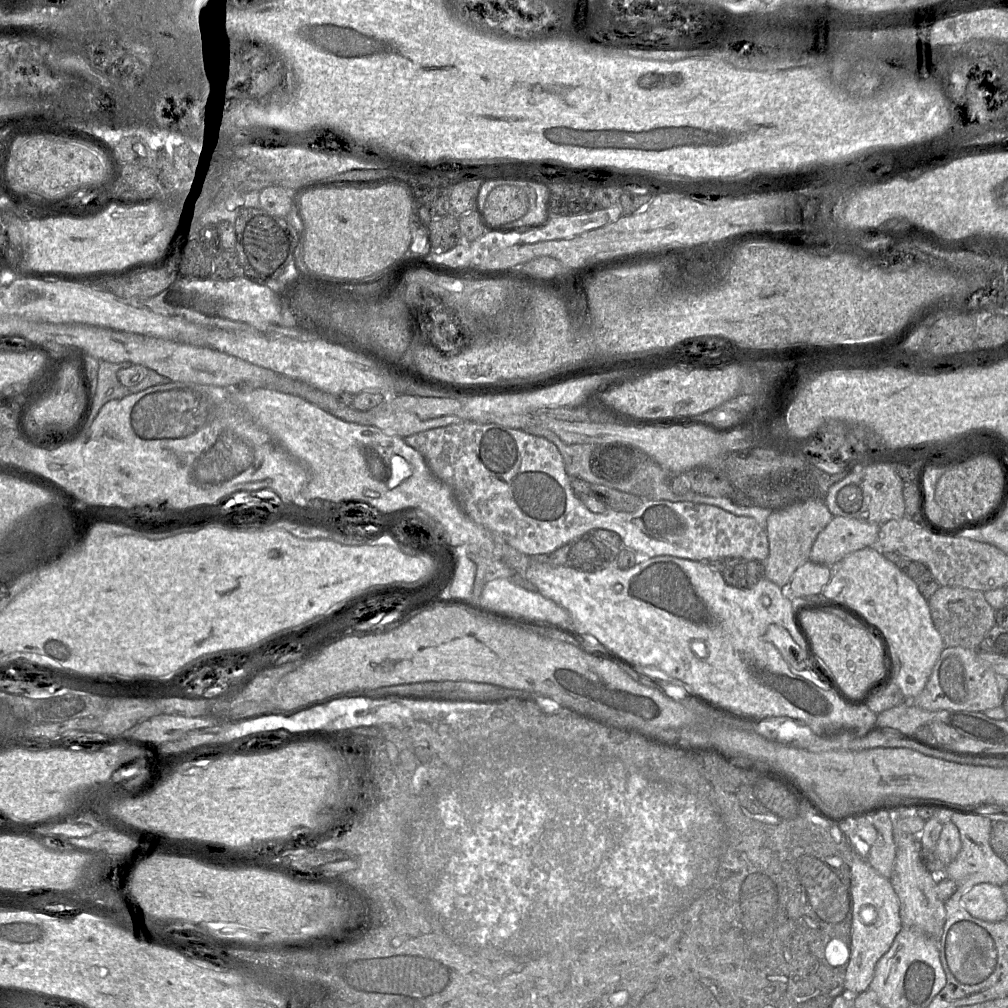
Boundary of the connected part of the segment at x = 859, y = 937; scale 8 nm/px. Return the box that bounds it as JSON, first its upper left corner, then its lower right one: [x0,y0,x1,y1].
[844,853,903,995]

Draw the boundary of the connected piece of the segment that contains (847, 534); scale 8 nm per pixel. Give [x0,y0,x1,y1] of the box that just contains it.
[808,516,880,566]

